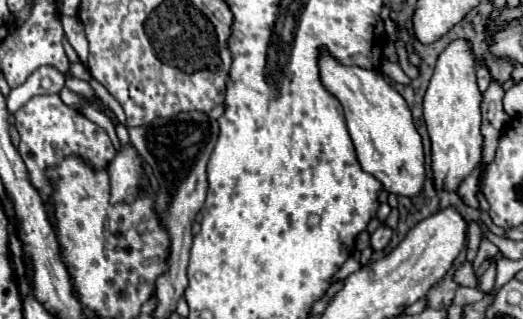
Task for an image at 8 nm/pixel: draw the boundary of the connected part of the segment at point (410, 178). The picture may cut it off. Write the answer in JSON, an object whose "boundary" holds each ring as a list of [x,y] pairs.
{"boundary":[[[328,53],[320,57],[320,75],[326,89],[342,103],[348,133],[354,141],[362,169],[374,175],[386,191],[404,197],[416,197],[424,191],[426,159],[422,137],[414,127],[412,113],[402,95],[390,87],[380,71],[362,67],[344,67]]]}

